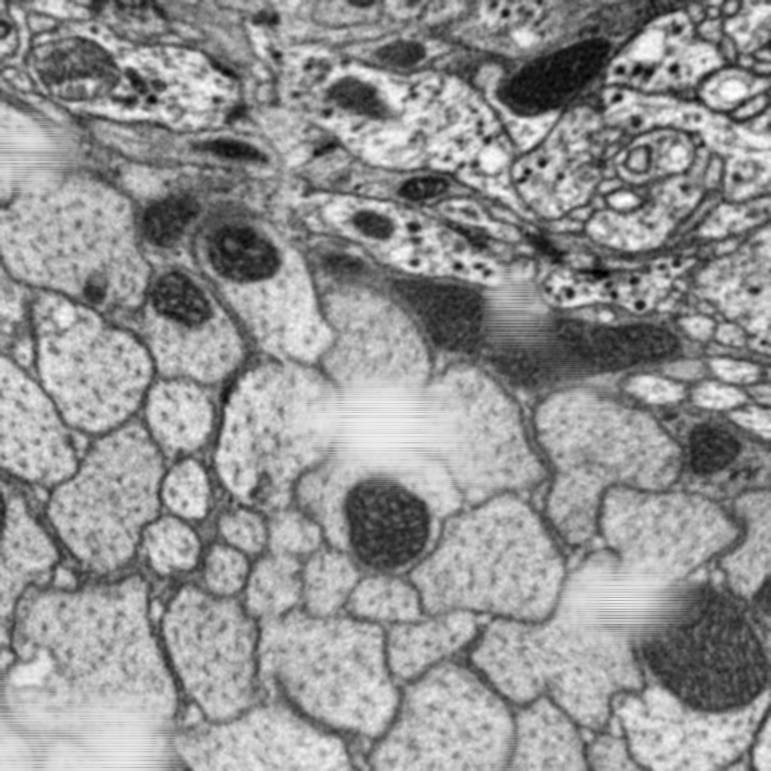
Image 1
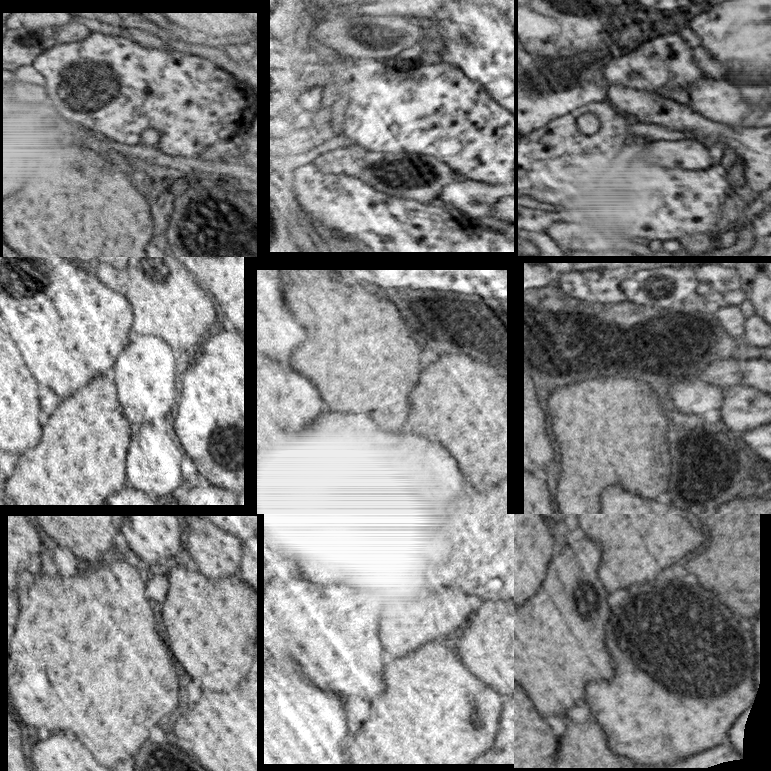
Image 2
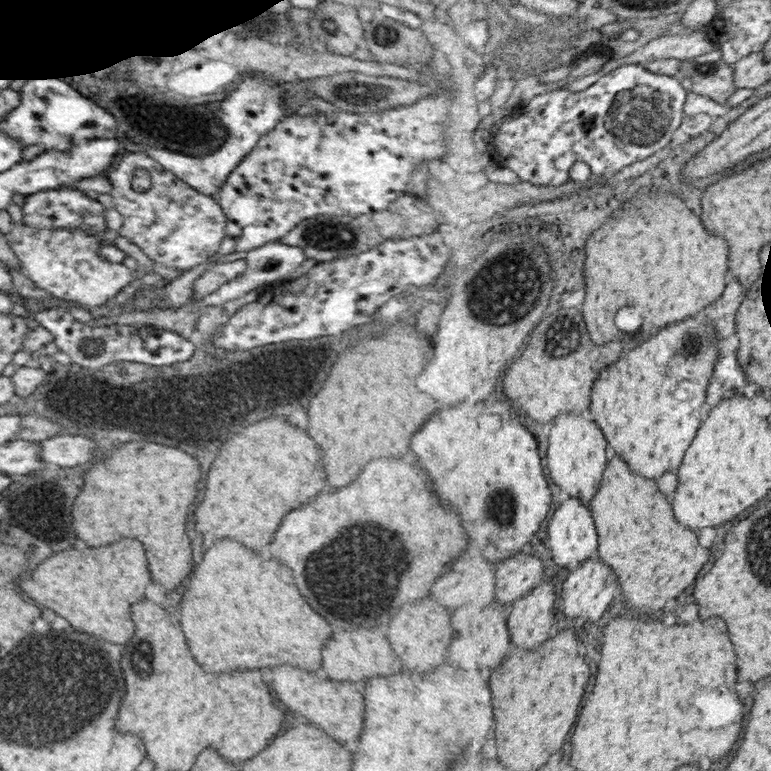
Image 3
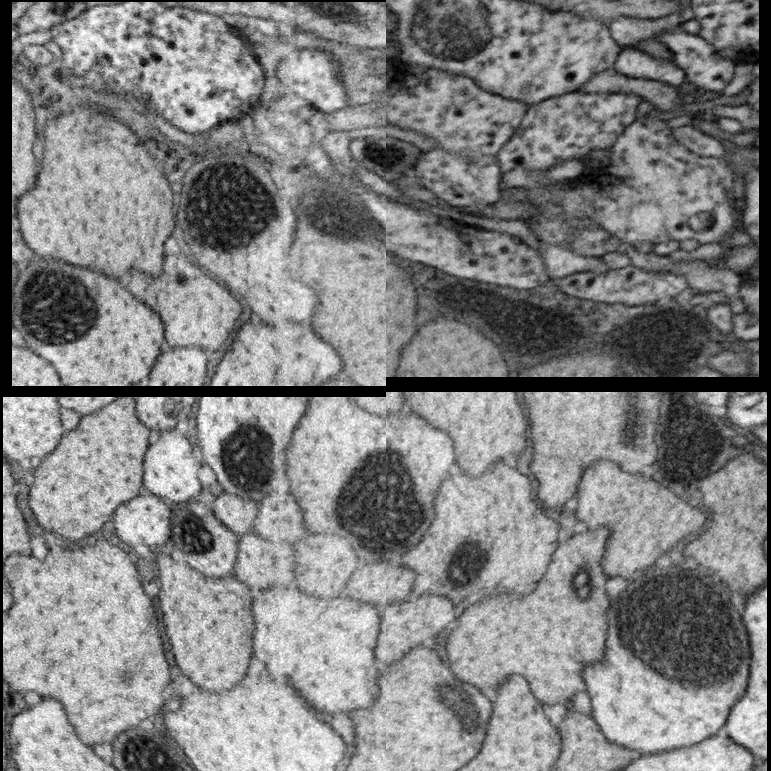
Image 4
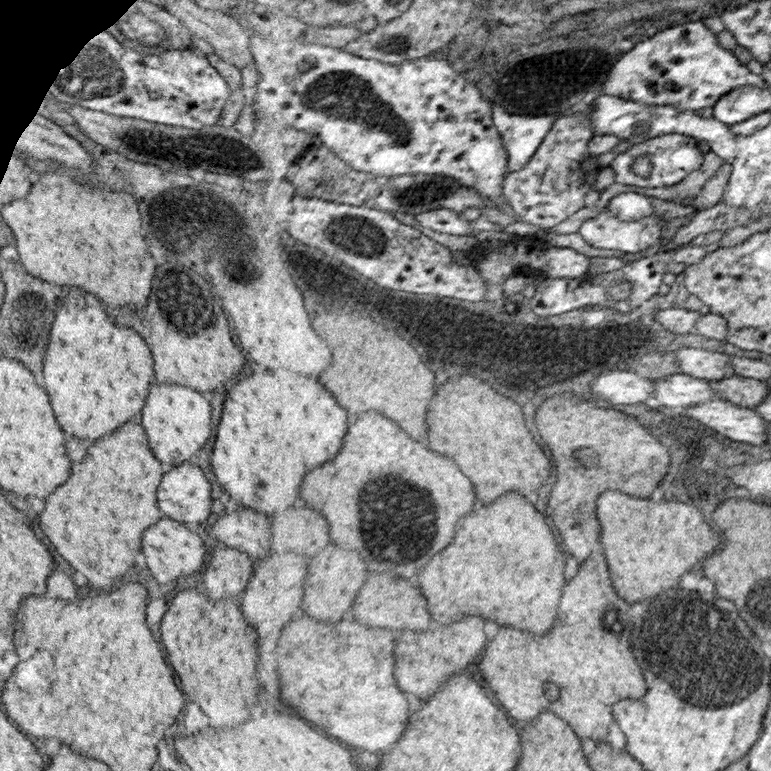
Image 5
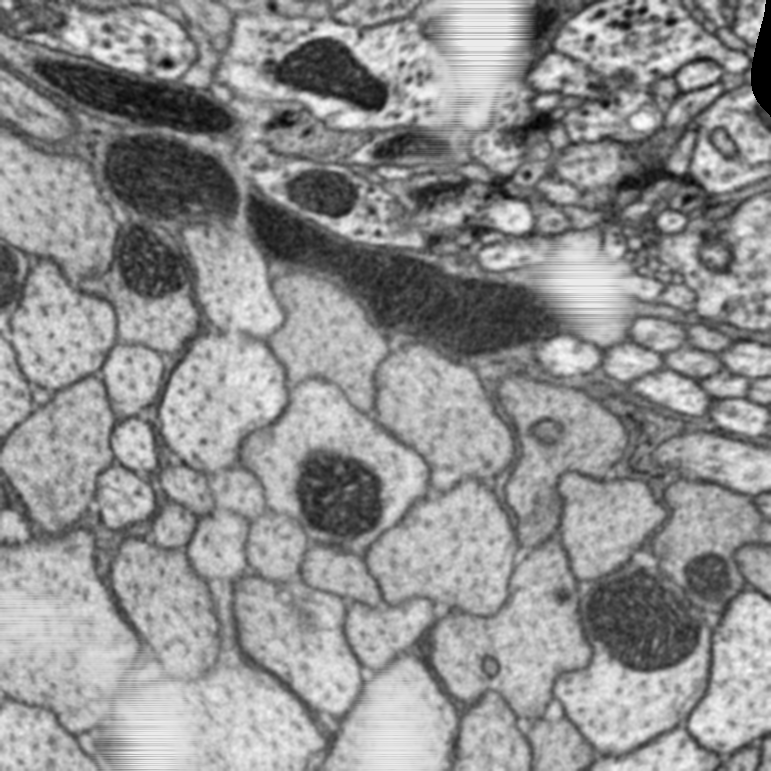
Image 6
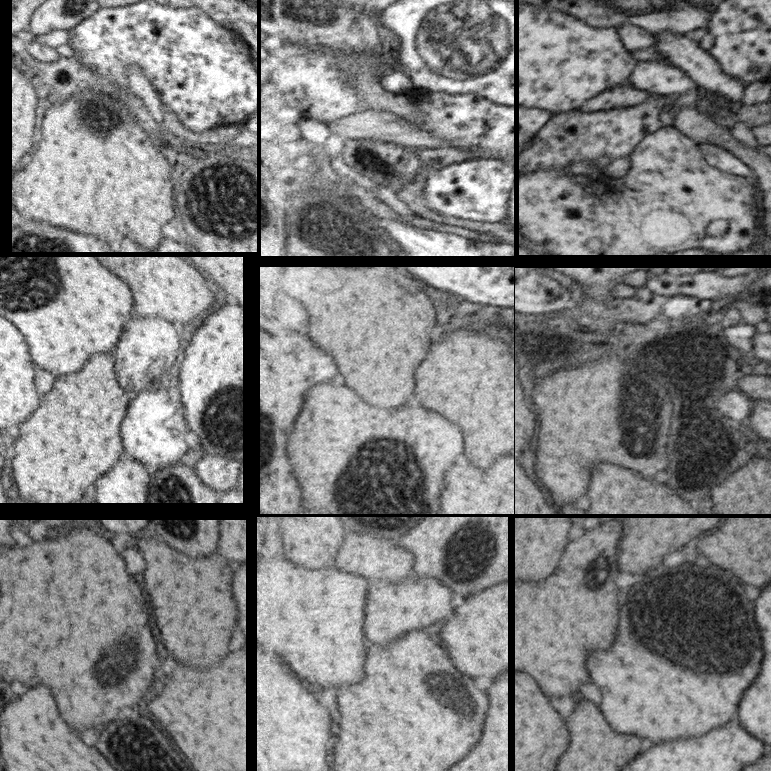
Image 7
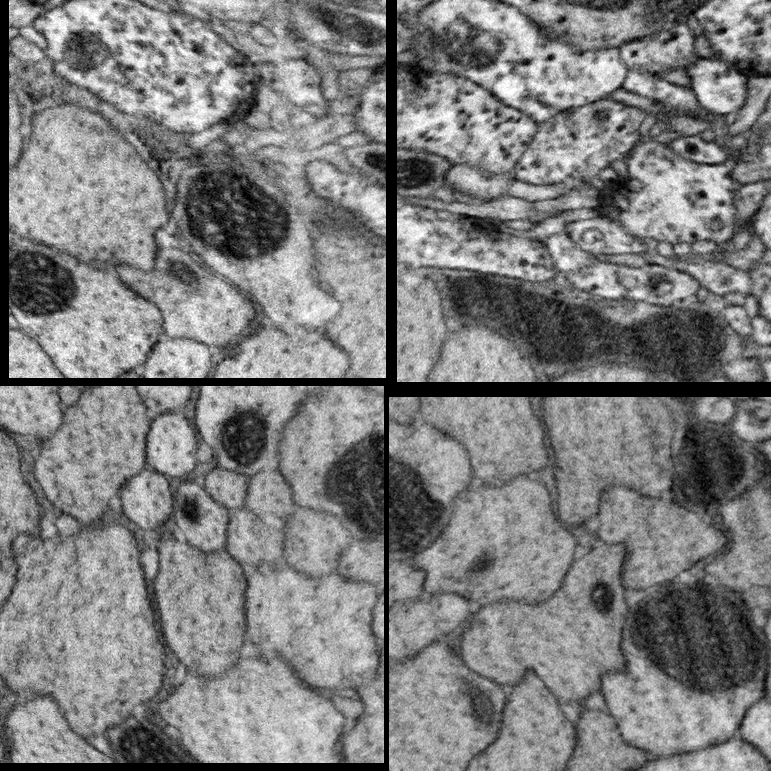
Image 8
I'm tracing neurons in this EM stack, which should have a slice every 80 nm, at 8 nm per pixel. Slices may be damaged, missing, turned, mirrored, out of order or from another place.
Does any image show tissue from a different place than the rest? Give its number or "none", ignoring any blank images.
none

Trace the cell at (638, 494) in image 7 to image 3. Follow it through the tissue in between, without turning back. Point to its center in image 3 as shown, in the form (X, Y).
(84, 587)

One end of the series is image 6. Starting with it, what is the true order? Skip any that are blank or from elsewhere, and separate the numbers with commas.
6, 5, 1, 3, 2, 8, 4, 7

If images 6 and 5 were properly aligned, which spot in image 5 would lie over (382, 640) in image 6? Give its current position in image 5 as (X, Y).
(436, 673)

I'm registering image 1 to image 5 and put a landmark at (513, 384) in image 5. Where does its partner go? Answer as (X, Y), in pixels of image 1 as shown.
(511, 383)

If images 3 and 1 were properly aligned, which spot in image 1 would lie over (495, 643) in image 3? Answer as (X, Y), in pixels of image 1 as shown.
(256, 581)

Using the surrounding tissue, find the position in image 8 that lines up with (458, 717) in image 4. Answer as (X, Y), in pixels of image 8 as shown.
(469, 701)

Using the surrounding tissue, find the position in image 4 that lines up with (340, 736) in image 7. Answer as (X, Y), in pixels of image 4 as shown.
(349, 754)

